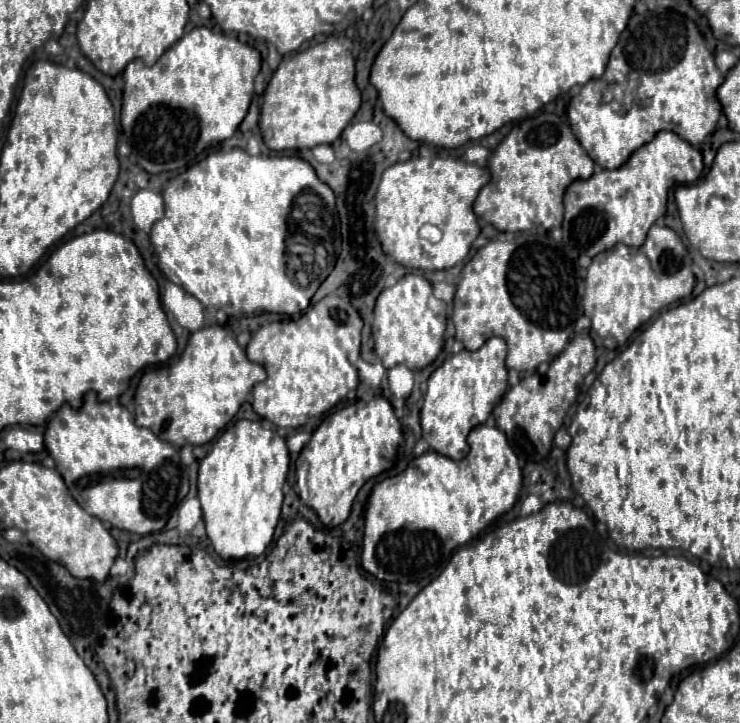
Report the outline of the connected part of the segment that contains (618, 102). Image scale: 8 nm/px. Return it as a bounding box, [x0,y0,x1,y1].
[568,10,724,170]

